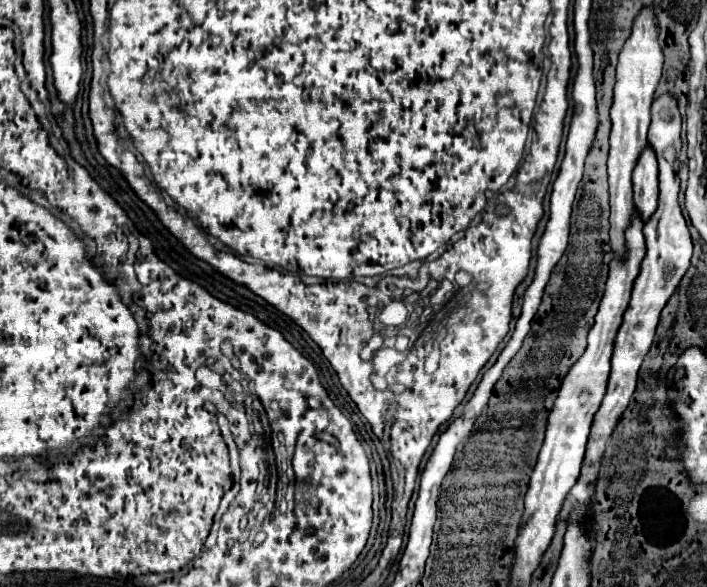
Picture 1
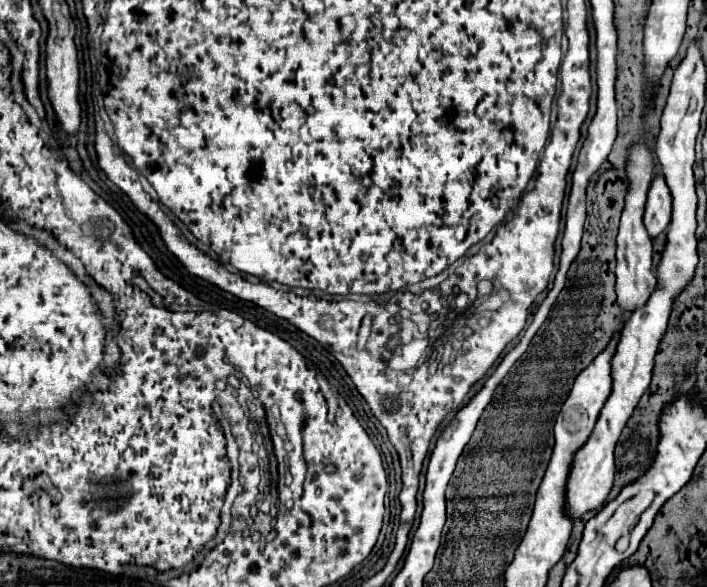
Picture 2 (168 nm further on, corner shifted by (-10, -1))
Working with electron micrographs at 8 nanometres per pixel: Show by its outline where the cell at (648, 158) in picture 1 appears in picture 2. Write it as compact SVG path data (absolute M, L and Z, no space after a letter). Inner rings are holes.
M656 173L648 189L648 201L646 201L646 211L644 211L644 225L650 237L660 235L668 227L670 207L672 207L672 197L670 197L668 185L664 183L664 175Z

